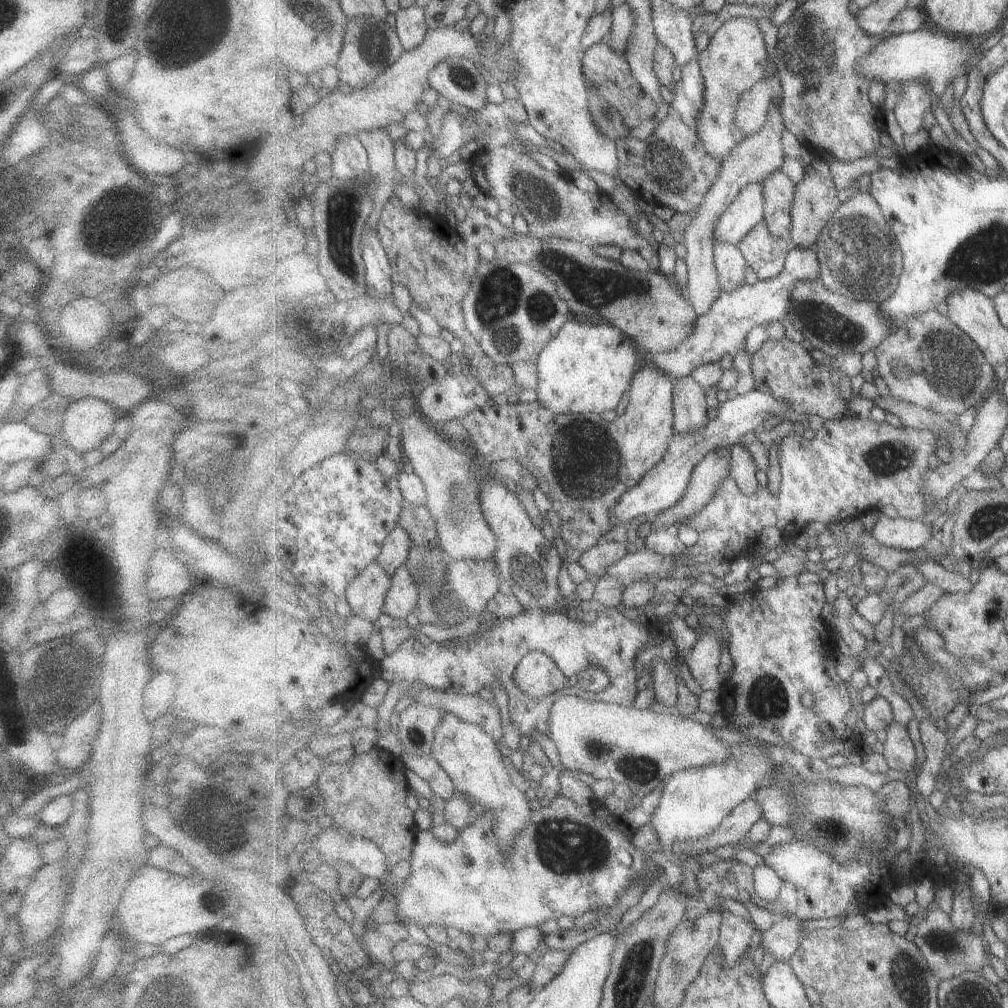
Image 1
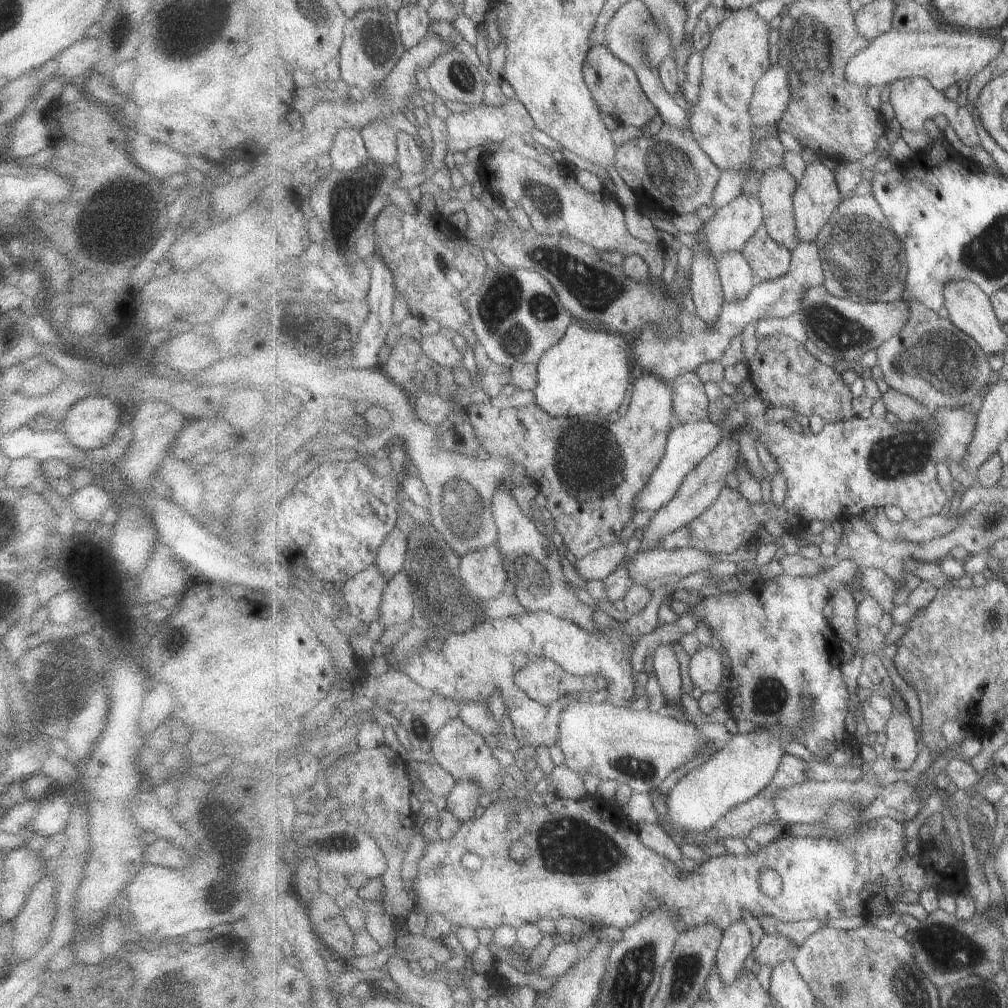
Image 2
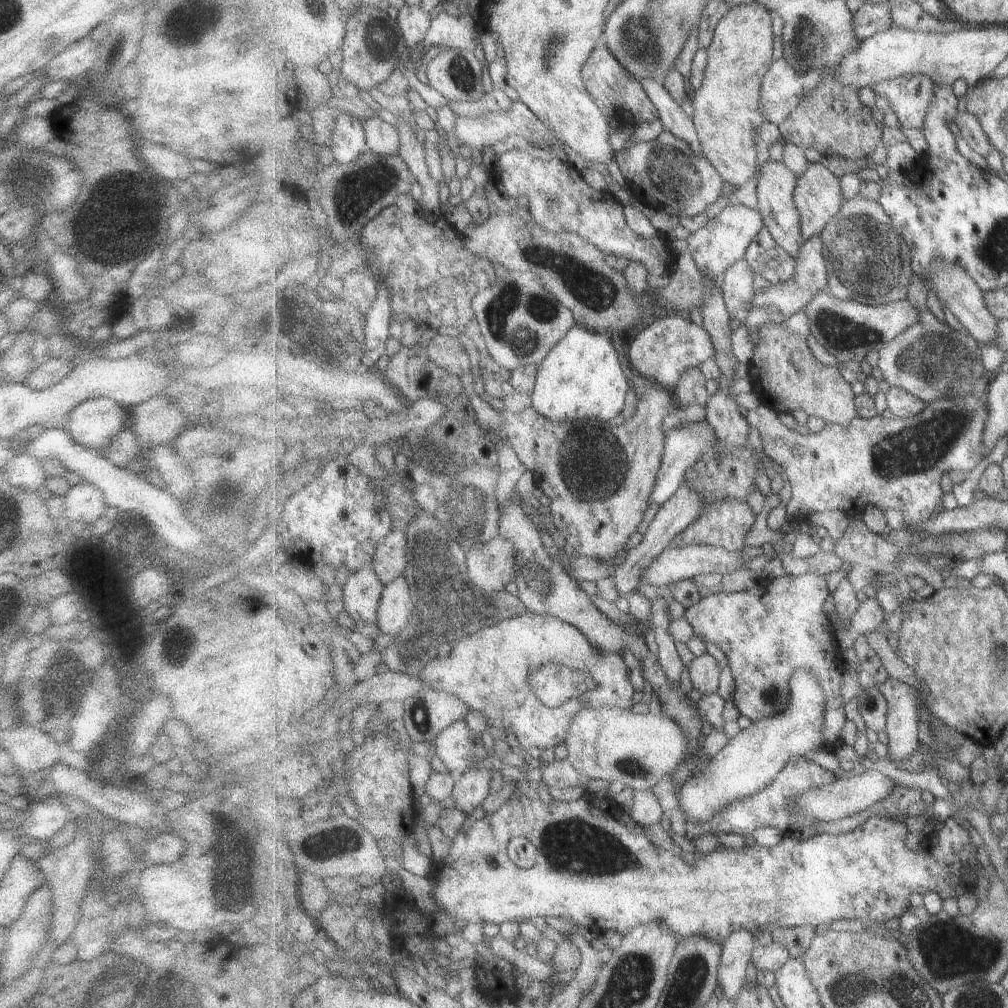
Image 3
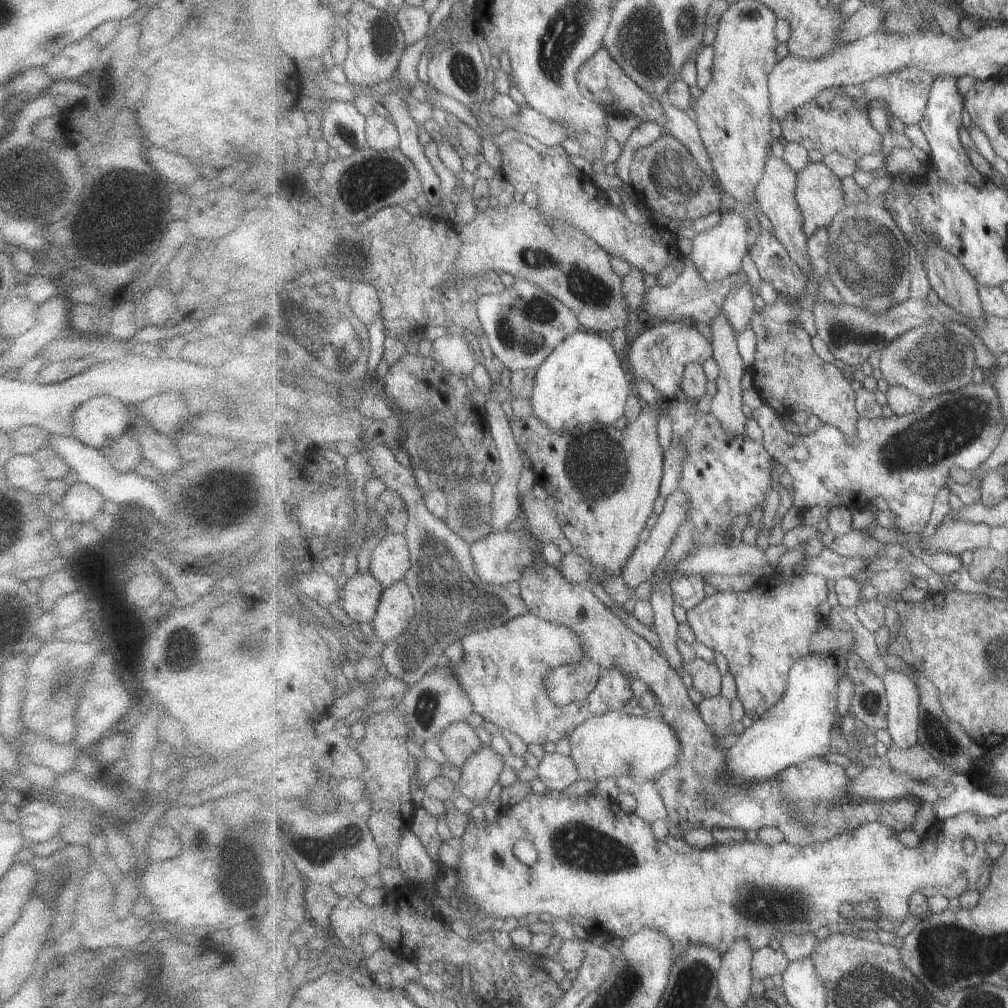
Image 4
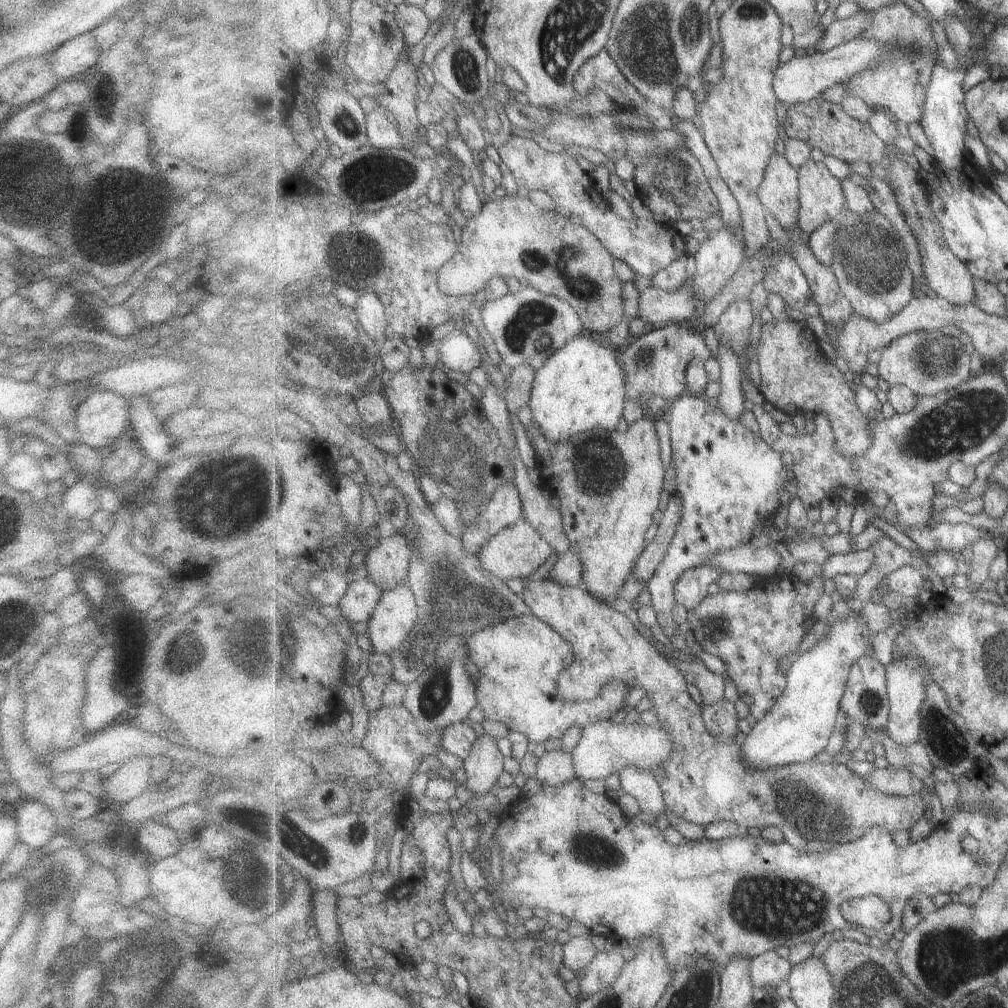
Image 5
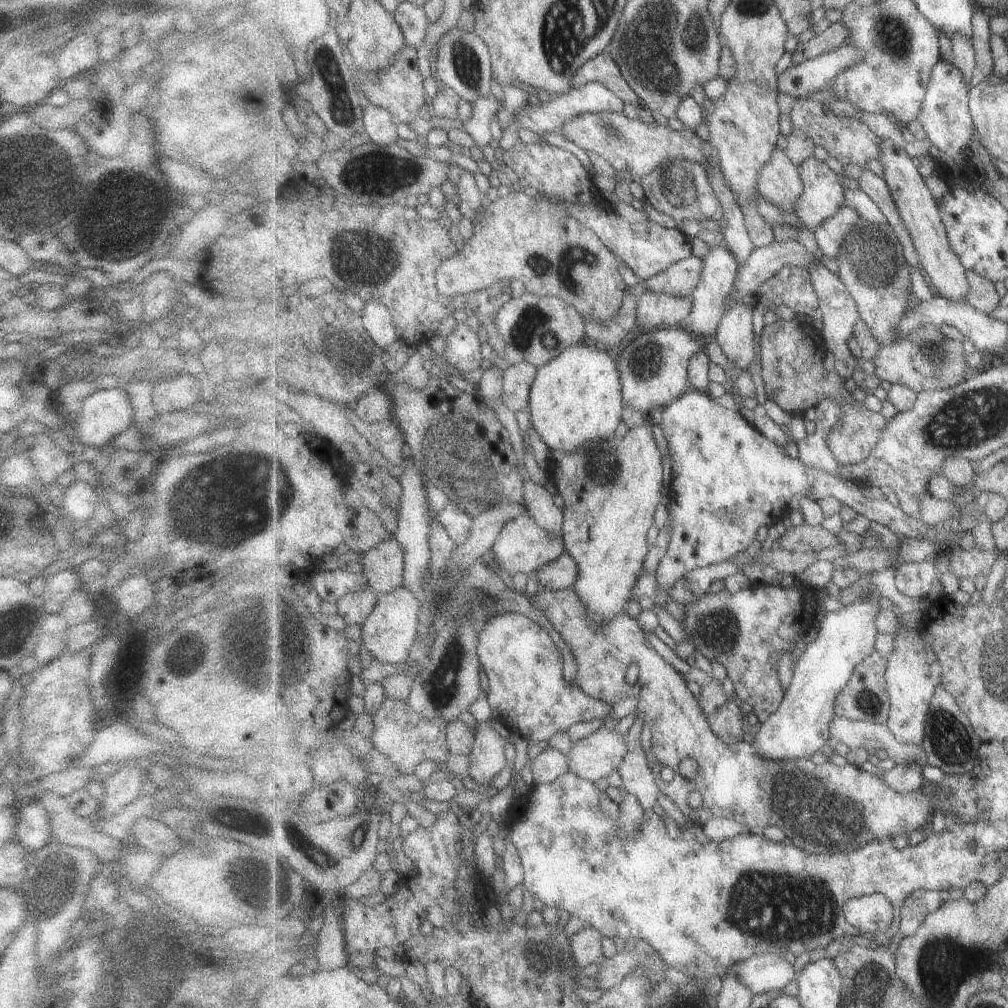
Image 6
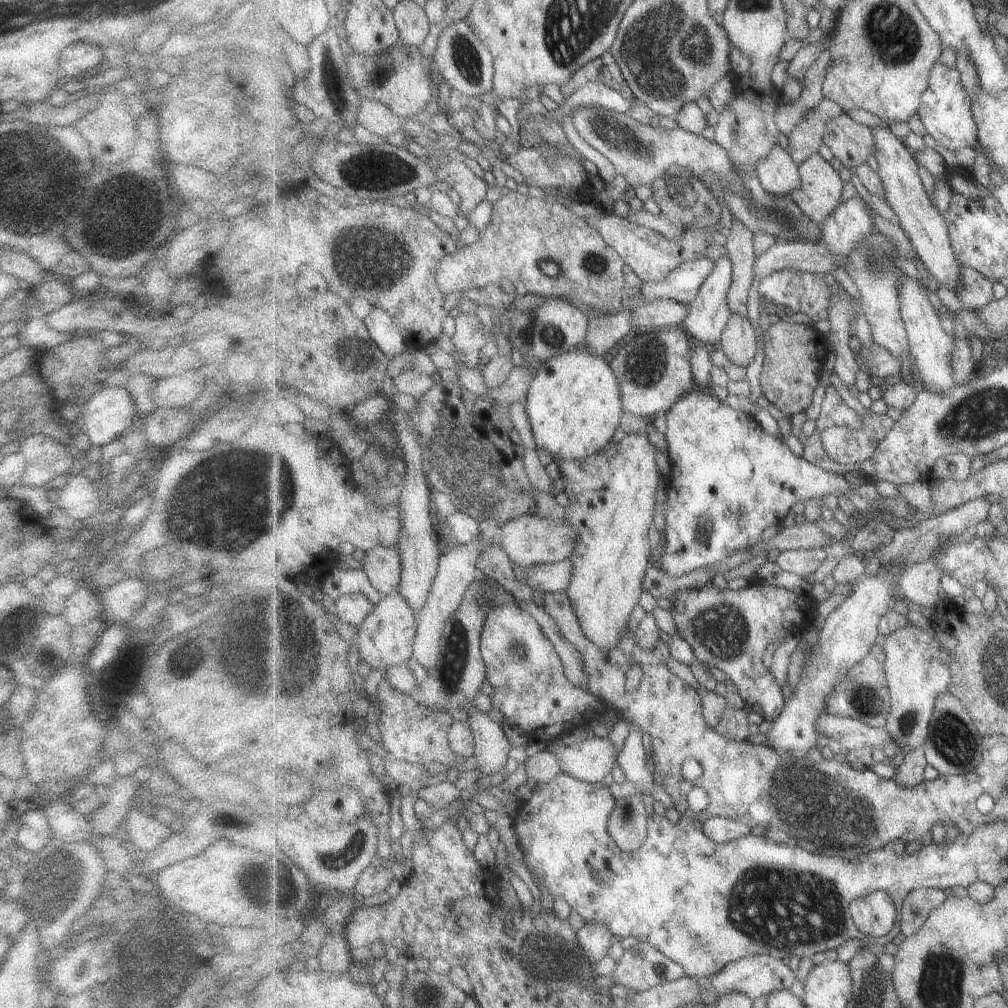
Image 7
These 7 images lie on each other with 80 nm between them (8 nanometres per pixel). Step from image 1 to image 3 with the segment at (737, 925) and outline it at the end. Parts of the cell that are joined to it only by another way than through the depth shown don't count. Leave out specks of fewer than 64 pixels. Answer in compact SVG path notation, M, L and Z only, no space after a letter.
M737 931L723 944L718 981L727 998L736 999L747 983L747 968L752 964L752 954L757 946L751 931Z

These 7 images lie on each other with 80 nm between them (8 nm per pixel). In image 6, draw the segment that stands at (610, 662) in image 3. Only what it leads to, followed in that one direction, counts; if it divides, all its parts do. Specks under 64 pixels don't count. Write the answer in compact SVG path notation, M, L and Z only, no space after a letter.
M513 612L492 617L480 629L478 656L489 681L487 696L492 715L511 733L547 742L557 732L565 733L573 724L599 720L613 711L611 702L582 696L565 681L563 650L546 623L537 623Z

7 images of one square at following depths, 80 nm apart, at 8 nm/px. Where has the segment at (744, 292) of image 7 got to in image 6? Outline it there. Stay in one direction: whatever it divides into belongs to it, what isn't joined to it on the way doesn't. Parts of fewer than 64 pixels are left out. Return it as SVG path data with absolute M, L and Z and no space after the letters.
M711 162L711 166L707 166L706 169L708 172L709 184L713 186L717 199L721 202L724 209L724 219L722 221L724 223L722 231L724 234L724 241L727 242L727 246L731 246L731 250L735 252L735 258L737 258L739 260L739 264L743 266L743 264L745 264L745 260L747 260L747 258L749 258L749 256L751 256L751 254L756 250L756 246L753 244L753 240L749 238L749 232L747 232L747 228L745 226L745 218L741 206L739 205L736 195L727 183L727 180L720 168L713 166L713 162Z

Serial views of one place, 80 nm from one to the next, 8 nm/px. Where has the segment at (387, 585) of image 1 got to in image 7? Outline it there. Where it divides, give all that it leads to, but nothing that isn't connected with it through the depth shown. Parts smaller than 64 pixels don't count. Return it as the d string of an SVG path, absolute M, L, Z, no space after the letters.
M362 593L345 594L334 603L335 615L339 621L356 626L357 628L370 617L375 606L375 604Z

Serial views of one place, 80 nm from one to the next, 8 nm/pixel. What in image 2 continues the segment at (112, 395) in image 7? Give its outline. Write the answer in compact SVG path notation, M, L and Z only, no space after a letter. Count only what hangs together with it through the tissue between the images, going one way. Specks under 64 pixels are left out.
M97 395L71 406L61 428L73 446L90 451L109 444L124 418L113 401Z

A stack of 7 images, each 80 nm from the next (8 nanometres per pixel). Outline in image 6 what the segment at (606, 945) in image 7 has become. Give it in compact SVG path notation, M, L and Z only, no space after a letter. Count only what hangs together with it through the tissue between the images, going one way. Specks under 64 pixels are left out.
M588 926L570 938L571 954L575 966L584 969L590 964L598 963L603 958L603 934Z

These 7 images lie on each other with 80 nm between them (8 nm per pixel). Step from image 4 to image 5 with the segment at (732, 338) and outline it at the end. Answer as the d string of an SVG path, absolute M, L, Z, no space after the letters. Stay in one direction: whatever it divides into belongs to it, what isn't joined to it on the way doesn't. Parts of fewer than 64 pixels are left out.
M719 342L719 347L717 351L717 360L720 362L722 373L719 380L722 391L717 398L717 406L721 407L721 410L732 419L737 419L743 410L745 410L745 396L743 395L743 388L741 388L741 380L743 380L743 367L740 363L739 355L731 350L725 345L721 345Z

